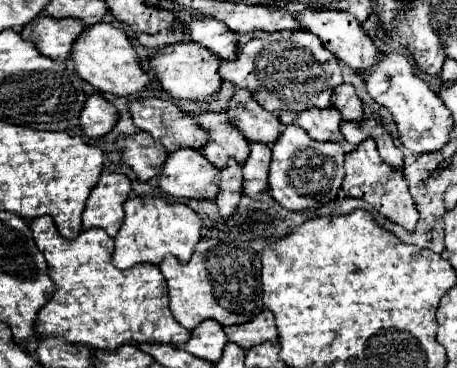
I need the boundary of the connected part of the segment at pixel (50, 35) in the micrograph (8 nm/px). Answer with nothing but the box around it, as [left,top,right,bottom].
[22,16,84,60]

